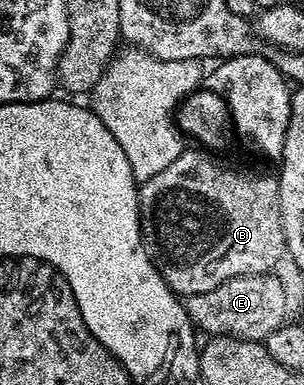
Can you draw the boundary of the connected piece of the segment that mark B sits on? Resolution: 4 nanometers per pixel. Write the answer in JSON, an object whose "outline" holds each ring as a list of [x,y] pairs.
{"outline":[[[185,149],[182,151],[179,157],[167,169],[161,171],[159,176],[151,177],[149,180],[145,180],[138,184],[139,189],[139,228],[143,234],[143,247],[147,250],[147,256],[151,258],[151,262],[158,266],[159,272],[163,274],[163,279],[169,286],[171,290],[175,292],[176,295],[180,297],[186,297],[189,295],[200,295],[201,293],[209,293],[209,289],[217,289],[217,285],[221,285],[225,281],[230,279],[236,279],[242,275],[261,275],[272,270],[271,266],[278,261],[279,258],[284,258],[285,255],[285,244],[283,242],[283,226],[279,220],[279,180],[274,174],[262,175],[259,171],[242,171],[239,167],[230,167],[227,163],[222,163],[222,158],[216,157],[210,150],[206,149],[196,149],[197,151],[191,151],[191,149]]]}

